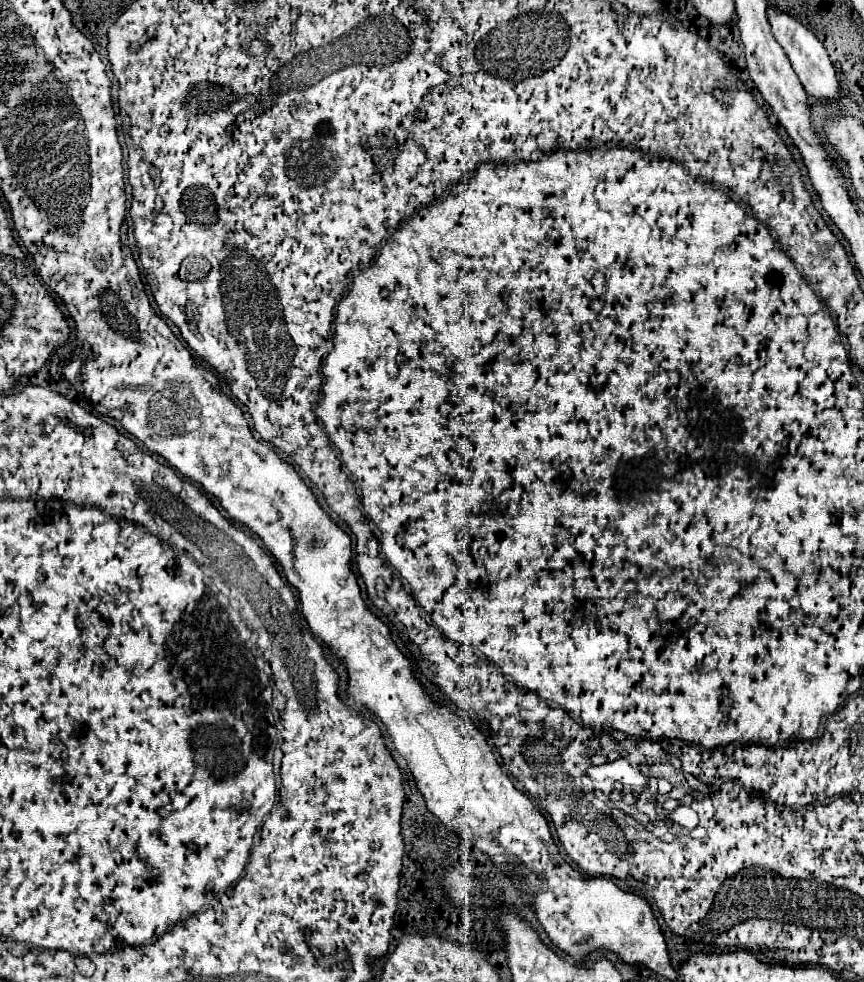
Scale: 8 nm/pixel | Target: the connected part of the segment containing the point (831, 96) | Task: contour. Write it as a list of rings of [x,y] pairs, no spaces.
[[[775,4],[767,6],[767,18],[771,24],[771,32],[775,36],[775,40],[781,44],[781,48],[785,50],[785,54],[791,60],[791,66],[795,70],[795,74],[799,76],[803,88],[807,90],[807,94],[811,94],[817,100],[831,100],[831,102],[839,102],[841,90],[835,78],[835,68],[829,60],[829,54],[825,50],[825,46],[815,38],[815,34],[811,30],[807,30],[801,22],[797,22],[795,18],[791,18],[789,14],[781,12]]]

